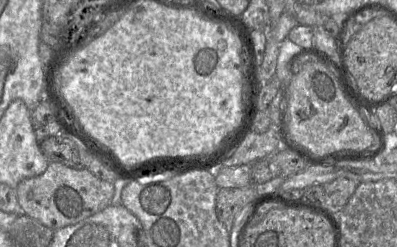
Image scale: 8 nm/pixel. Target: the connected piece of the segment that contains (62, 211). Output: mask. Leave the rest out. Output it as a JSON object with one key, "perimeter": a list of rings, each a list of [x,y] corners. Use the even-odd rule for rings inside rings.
{"perimeter":[[[49,162],[42,174],[22,180],[16,187],[16,194],[22,213],[57,230],[76,224],[111,205],[114,185],[97,178],[87,168],[73,169],[59,162]]]}

